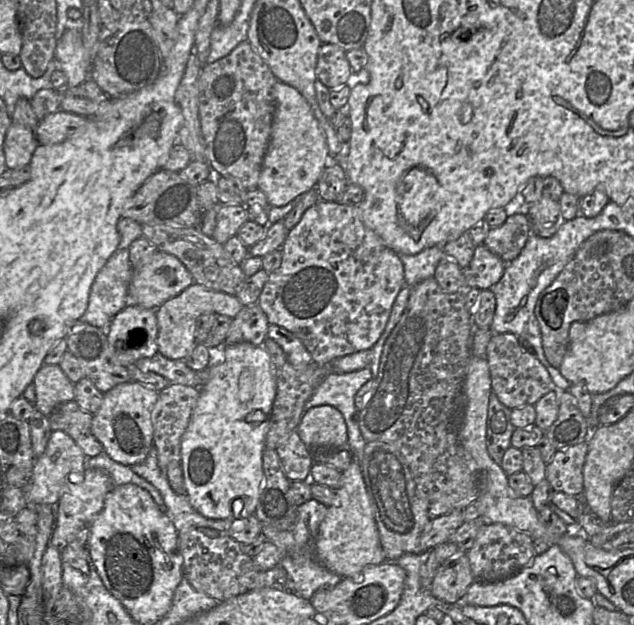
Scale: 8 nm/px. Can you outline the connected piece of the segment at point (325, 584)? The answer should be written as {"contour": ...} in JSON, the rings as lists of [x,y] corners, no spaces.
{"contour":[[[310,499],[309,501],[303,503],[297,508],[297,516],[293,527],[289,530],[279,530],[270,525],[262,525],[261,533],[265,536],[267,541],[275,544],[281,551],[283,551],[283,559],[280,562],[280,565],[285,569],[287,573],[287,580],[284,585],[284,588],[277,589],[286,589],[297,596],[304,599],[311,599],[312,595],[319,589],[330,588],[335,586],[342,577],[324,567],[315,556],[315,540],[318,535],[320,523],[326,516],[328,506],[318,502],[315,499]]]}

